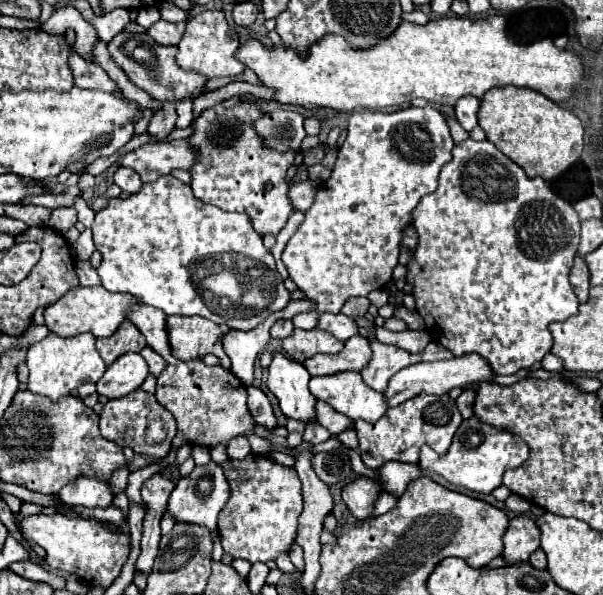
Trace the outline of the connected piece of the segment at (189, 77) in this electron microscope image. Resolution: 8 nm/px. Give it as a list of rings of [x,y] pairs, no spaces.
[[[120,31],[120,33],[106,45],[108,51],[110,51],[110,57],[112,57],[114,63],[128,75],[128,79],[130,79],[136,87],[144,89],[144,91],[150,93],[154,99],[158,99],[158,101],[164,101],[164,99],[176,101],[176,99],[178,99],[178,101],[180,101],[182,97],[188,97],[188,95],[196,97],[196,95],[202,91],[206,79],[204,79],[202,75],[196,75],[194,71],[184,71],[184,69],[176,63],[176,53],[178,53],[176,47],[164,47],[164,45],[154,43],[154,45],[152,45],[154,61],[152,61],[150,65],[144,65],[144,63],[134,61],[132,57],[128,57],[128,55],[122,51],[122,45],[124,45],[124,43],[126,43],[124,31]]]

